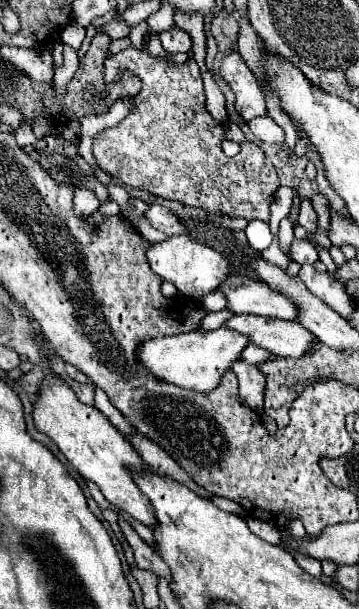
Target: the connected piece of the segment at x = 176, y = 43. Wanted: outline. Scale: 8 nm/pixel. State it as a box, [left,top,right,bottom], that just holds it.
[159,29,190,53]

